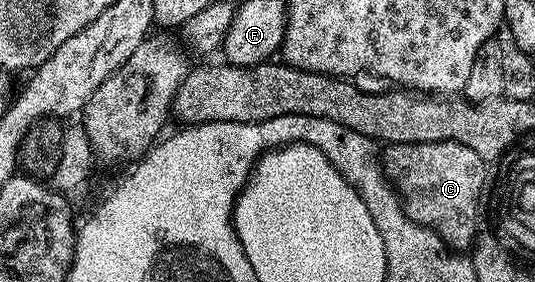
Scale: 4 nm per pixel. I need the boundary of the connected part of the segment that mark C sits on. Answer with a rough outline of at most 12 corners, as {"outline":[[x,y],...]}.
{"outline":[[453,141],[395,143],[410,219],[479,219],[487,165]]}

